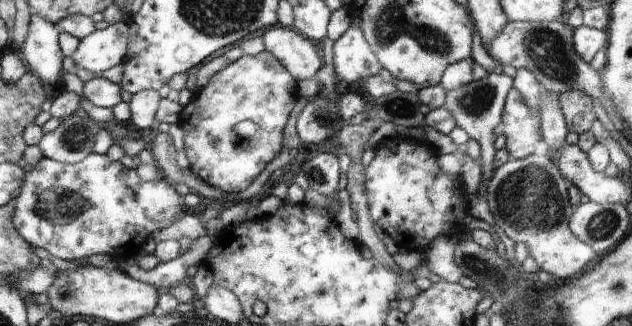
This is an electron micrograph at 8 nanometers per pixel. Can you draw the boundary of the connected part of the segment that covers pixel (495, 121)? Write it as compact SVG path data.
M488 73L480 80L473 80L467 85L451 89L446 92L445 109L453 115L456 125L465 129L471 139L475 139L481 146L481 157L479 159L485 183L489 183L494 173L493 161L496 148L493 146L495 139L500 133L502 125L502 113L505 107L506 97L509 90L513 88L514 78L507 74Z

